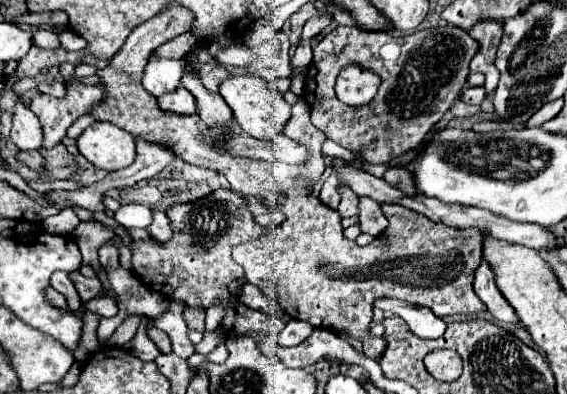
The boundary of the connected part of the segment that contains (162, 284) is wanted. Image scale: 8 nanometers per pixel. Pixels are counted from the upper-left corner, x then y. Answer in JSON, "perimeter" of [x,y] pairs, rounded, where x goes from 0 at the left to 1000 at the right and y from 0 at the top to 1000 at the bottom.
{"perimeter":[[[383,482],[358,508],[302,523],[295,548],[305,569],[305,604],[291,619],[235,614],[235,690],[270,736],[330,777],[369,782],[372,772],[393,766],[400,802],[390,817],[390,832],[404,843],[404,853],[439,843],[474,848],[485,812],[471,812],[467,792],[422,772],[422,736],[436,711],[429,685],[407,685],[411,624],[450,609],[471,584],[446,563],[429,503],[411,482]]]}

